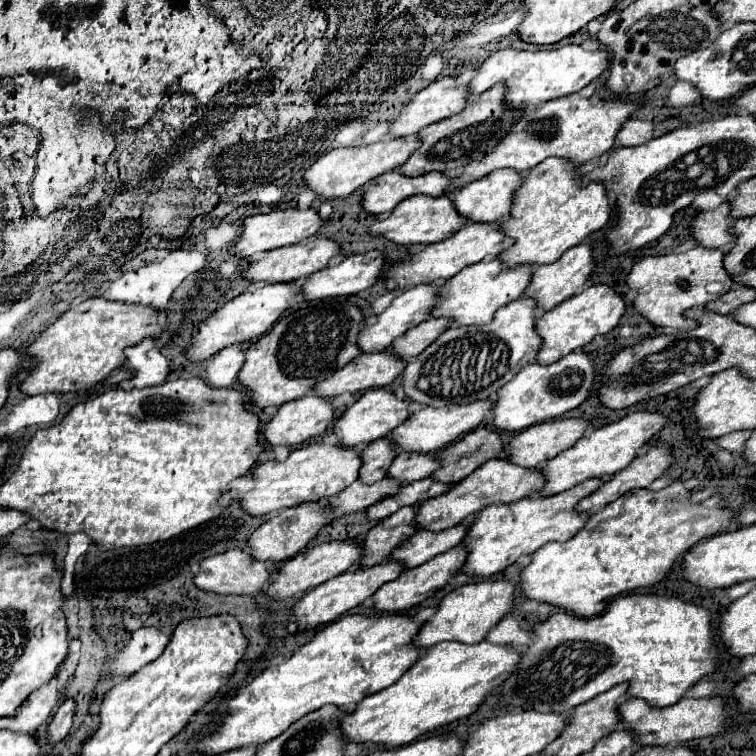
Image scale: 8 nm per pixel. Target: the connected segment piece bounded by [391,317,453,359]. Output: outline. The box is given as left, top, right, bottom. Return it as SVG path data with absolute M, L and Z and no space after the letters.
M431 317L431 319L423 321L421 325L409 329L401 337L397 337L397 341L393 341L391 347L399 357L411 359L411 357L419 355L423 349L427 349L449 327L453 327L453 319L449 319L449 317Z

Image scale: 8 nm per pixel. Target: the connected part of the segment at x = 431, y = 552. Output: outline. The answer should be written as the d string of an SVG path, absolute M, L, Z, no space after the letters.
M459 523L457 527L433 533L427 529L417 529L399 549L391 553L391 559L403 561L407 567L417 567L431 561L435 555L449 551L465 539L469 523Z

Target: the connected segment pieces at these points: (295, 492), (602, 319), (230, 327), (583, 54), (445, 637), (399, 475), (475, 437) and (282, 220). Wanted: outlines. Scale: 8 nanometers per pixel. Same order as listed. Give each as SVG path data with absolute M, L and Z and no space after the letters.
M309 443L289 453L285 461L267 461L255 469L257 485L253 491L239 497L247 513L267 515L281 507L295 507L303 501L323 501L341 493L359 479L361 453L359 449L345 449L337 443Z
M601 283L591 285L589 289L559 303L551 311L543 313L541 319L537 319L537 331L543 337L543 345L541 345L537 361L547 365L569 355L571 351L593 341L595 335L605 335L613 331L623 315L625 315L625 301L611 285L601 285Z
M303 281L271 283L261 289L249 289L249 291L241 293L239 297L231 299L221 309L217 309L215 315L211 315L205 323L199 325L199 329L193 335L193 345L187 351L187 357L191 361L203 361L233 343L251 341L257 335L267 333L273 327L273 323L291 307L291 303L301 297L301 285L303 285Z
M565 45L551 51L515 51L505 49L493 53L479 69L479 73L471 79L469 91L479 95L485 89L493 87L499 81L507 83L507 95L505 101L513 109L533 109L541 103L557 97L571 95L591 81L595 81L607 67L609 67L609 51L607 49L595 49L587 51L581 45Z
M507 579L499 581L479 581L469 583L459 589L453 589L439 603L439 611L425 623L425 627L417 635L417 643L421 647L433 647L441 641L461 641L461 643L479 643L487 637L487 633L513 609L515 605L515 585Z
M399 453L387 471L387 477L395 477L401 483L425 479L437 469L437 453Z
M479 427L439 453L441 467L431 475L443 483L459 483L491 457L503 457L505 441L499 431Z
M293 207L293 209L285 209L285 211L277 209L277 211L271 211L267 215L253 215L253 217L245 219L243 235L237 241L237 245L231 249L231 253L235 253L237 257L251 257L253 253L259 253L259 251L295 245L299 241L305 241L305 239L317 235L317 229L321 229L321 225L325 225L325 219L313 207L309 207L309 209Z

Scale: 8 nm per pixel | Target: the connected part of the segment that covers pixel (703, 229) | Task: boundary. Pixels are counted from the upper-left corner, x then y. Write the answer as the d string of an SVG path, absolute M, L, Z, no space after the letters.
M723 201L713 211L701 211L691 227L693 237L703 247L715 247L715 249L729 249L735 245L735 233L731 233L735 219L731 217L731 203Z

